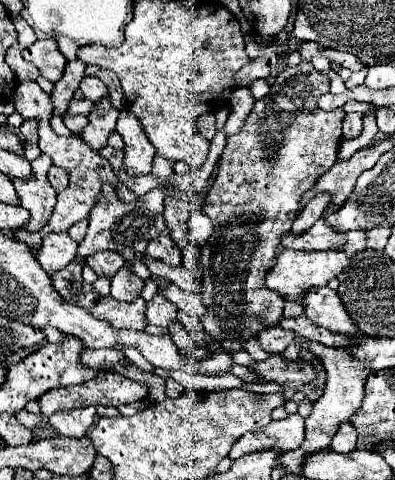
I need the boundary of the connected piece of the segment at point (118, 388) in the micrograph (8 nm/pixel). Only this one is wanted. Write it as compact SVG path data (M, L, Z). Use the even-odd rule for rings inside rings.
M101 373L91 381L85 381L81 385L71 385L71 387L59 387L59 389L51 389L45 395L39 397L39 407L41 407L41 415L49 417L55 411L67 411L67 409L75 409L75 407L97 407L97 405L111 405L111 407L119 407L125 403L135 403L139 399L147 397L147 387L141 383L135 383L119 373Z

